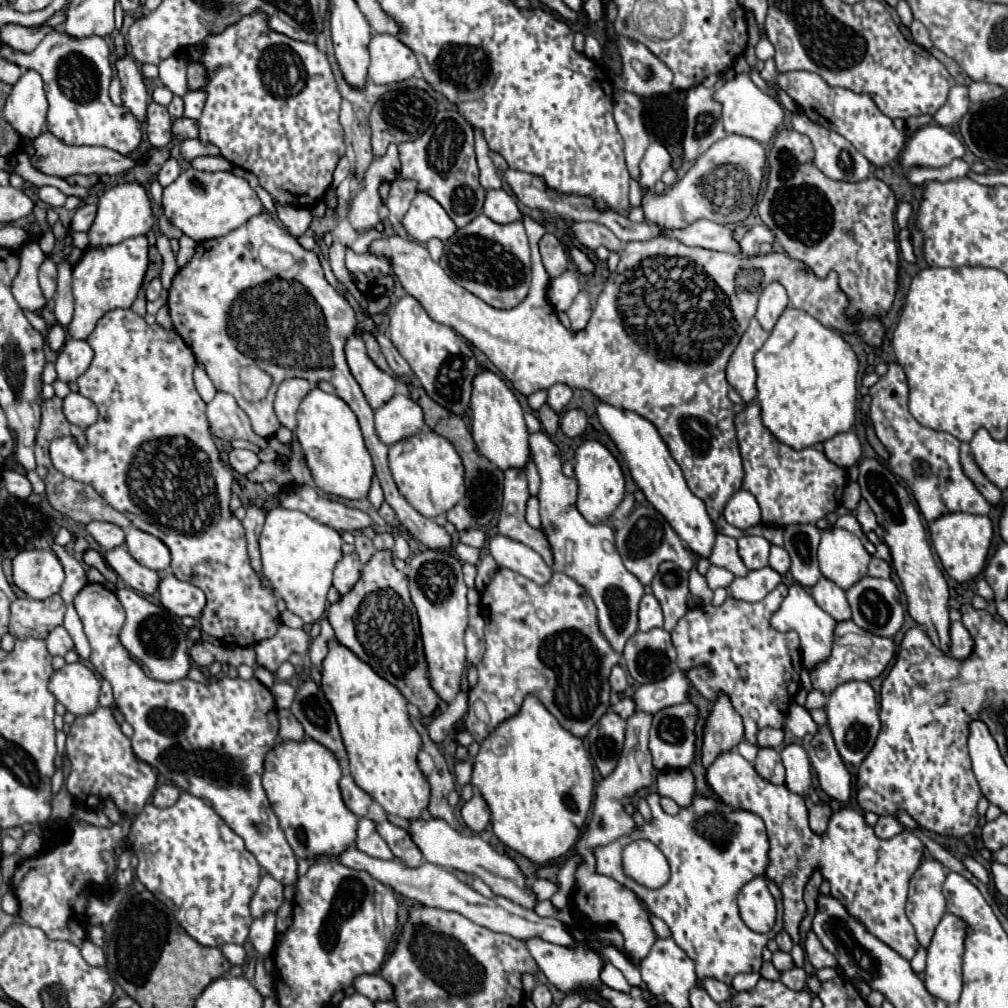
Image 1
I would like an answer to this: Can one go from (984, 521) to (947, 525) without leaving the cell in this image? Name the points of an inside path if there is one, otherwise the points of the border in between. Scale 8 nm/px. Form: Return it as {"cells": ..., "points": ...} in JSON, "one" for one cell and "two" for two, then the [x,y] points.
{"cells":"one","points":[[948,523]]}

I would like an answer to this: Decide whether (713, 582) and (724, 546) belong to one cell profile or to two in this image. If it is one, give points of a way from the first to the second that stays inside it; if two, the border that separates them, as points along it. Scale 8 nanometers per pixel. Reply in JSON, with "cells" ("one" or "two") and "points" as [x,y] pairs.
{"cells":"two","points":[[705,577],[711,565],[726,568],[735,577]]}

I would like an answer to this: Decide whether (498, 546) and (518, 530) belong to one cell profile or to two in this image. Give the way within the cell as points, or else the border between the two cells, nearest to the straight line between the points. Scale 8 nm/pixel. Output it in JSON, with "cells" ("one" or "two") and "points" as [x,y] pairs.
{"cells":"two","points":[[495,532],[510,538],[510,540],[521,542],[528,546],[528,548],[532,548],[532,550],[535,550],[542,556],[546,564],[551,565]]}

